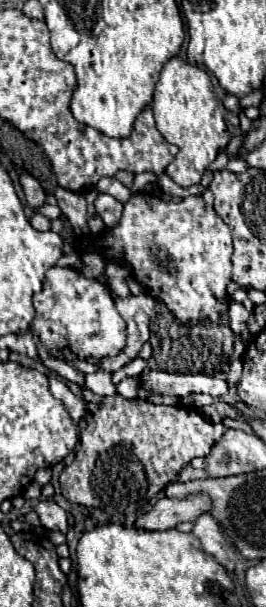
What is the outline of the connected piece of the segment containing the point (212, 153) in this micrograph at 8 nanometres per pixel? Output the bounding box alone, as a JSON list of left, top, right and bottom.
[152,55,230,189]

